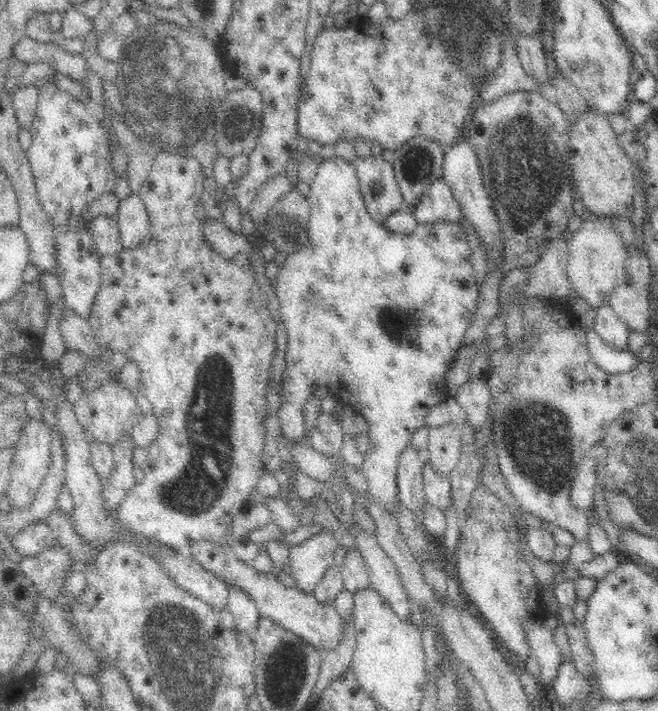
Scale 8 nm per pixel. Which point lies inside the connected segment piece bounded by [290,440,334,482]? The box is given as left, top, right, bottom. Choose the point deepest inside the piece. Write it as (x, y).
(317, 466)

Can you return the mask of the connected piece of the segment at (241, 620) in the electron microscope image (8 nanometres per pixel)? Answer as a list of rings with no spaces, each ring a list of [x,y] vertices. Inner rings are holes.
[[[229,586],[228,610],[232,612],[234,630],[242,636],[253,637],[254,629],[259,623],[259,612],[254,601],[240,589]]]

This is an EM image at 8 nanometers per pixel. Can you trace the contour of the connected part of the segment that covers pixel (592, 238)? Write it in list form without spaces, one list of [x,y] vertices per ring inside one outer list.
[[[602,215],[584,219],[582,226],[570,234],[566,241],[568,251],[566,272],[571,287],[579,298],[592,308],[608,305],[614,289],[625,281],[626,261],[629,257],[629,251],[610,223],[610,219]]]

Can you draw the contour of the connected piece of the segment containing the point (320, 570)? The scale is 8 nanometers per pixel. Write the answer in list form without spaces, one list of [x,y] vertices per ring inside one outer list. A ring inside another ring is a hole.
[[[326,531],[291,547],[286,569],[295,583],[294,589],[312,593],[328,567],[333,564],[337,547],[334,535]]]

